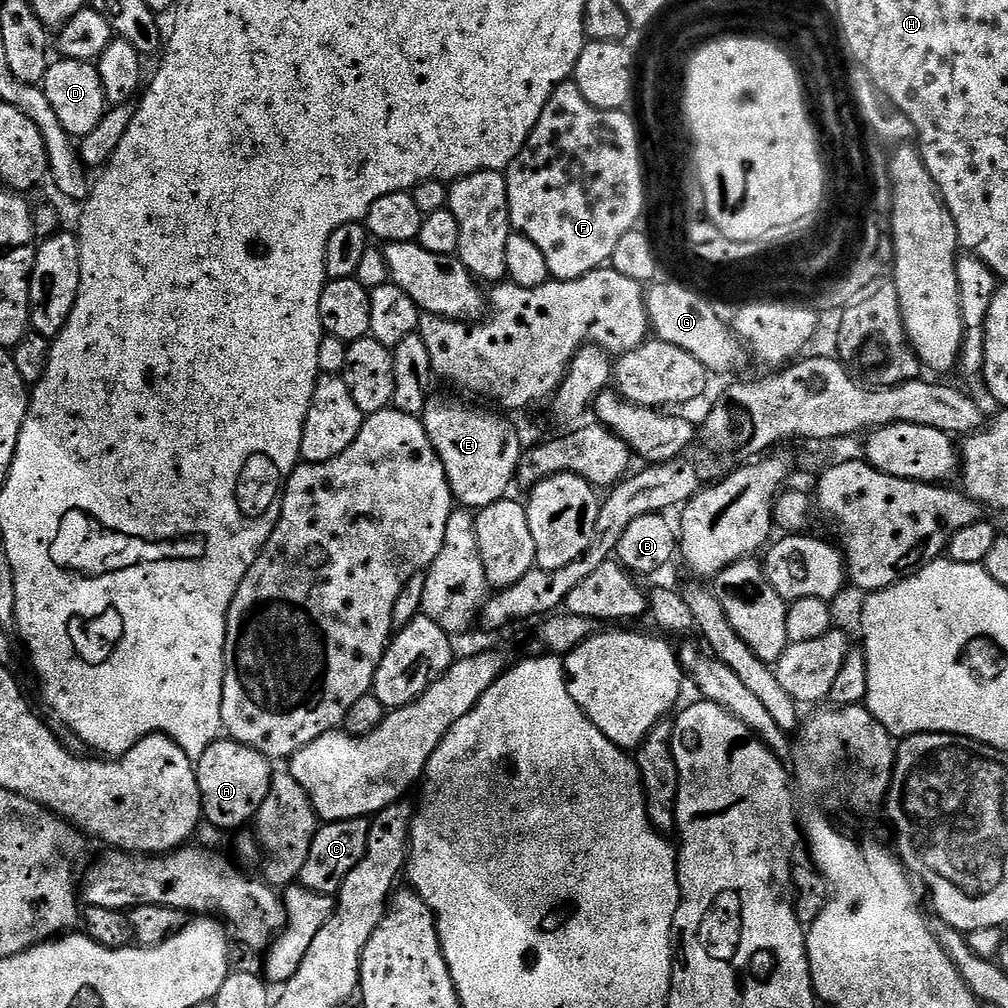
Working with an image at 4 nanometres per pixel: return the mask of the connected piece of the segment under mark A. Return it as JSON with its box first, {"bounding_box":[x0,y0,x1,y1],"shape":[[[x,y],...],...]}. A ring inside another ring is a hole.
{"bounding_box":[195,738,274,830],"shape":[[[221,738],[213,742],[202,754],[200,760],[195,761],[196,777],[198,778],[198,790],[200,791],[200,807],[205,821],[212,823],[219,830],[225,828],[240,828],[244,823],[255,821],[259,814],[259,808],[270,790],[274,773],[273,765],[268,757],[250,746],[240,744],[231,738]]]}

